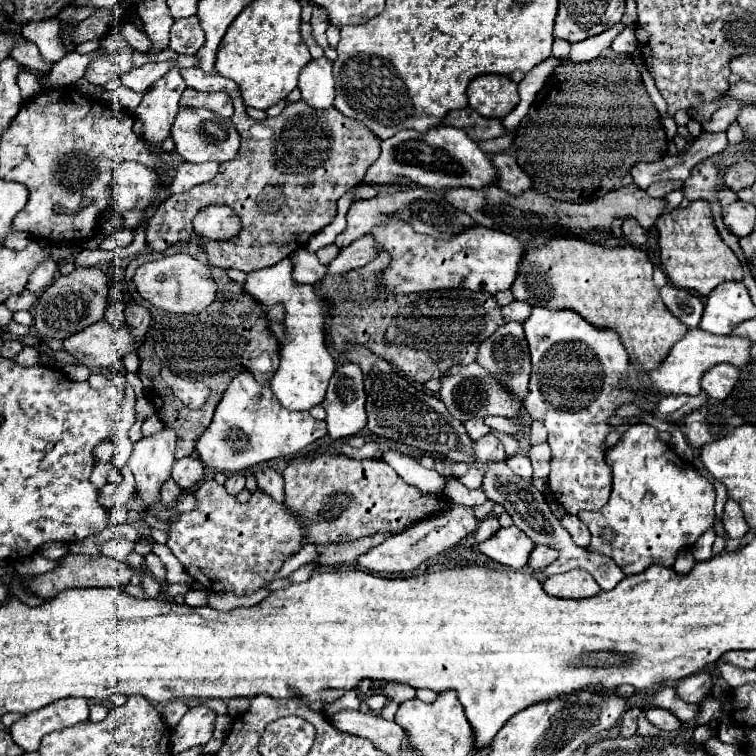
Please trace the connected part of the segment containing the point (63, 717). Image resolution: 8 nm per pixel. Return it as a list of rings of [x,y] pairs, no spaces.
[[[60,699],[24,715],[10,727],[10,735],[24,751],[38,751],[44,735],[72,727],[88,719],[88,701],[86,699]]]

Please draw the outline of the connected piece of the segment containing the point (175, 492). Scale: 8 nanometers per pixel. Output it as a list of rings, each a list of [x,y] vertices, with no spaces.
[[[170,479],[170,483],[164,483],[164,487],[162,487],[162,503],[164,505],[172,505],[172,503],[176,503],[176,499],[182,495],[182,489]]]

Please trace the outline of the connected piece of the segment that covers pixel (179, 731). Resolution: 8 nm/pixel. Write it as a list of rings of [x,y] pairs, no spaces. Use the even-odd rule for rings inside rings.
[[[192,707],[176,725],[170,737],[170,753],[182,753],[192,747],[204,745],[212,739],[212,725],[216,713],[208,707]]]

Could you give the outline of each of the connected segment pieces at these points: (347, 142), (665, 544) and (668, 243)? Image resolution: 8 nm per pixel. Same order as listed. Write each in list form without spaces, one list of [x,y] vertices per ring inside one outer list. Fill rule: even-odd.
[[[196,67],[180,69],[186,87],[196,91],[226,91],[234,101],[232,121],[242,135],[240,151],[234,159],[220,163],[216,177],[202,183],[188,193],[170,195],[160,203],[146,227],[148,247],[156,253],[166,247],[194,237],[192,219],[206,205],[228,205],[242,219],[242,233],[226,243],[208,241],[204,251],[214,267],[240,269],[252,273],[270,267],[330,225],[336,217],[336,201],[352,187],[356,187],[366,169],[380,155],[380,139],[362,123],[348,119],[336,107],[328,111],[312,111],[302,99],[288,103],[282,115],[254,121],[246,115],[246,105],[236,83],[224,79],[220,73],[208,75]]]
[[[632,425],[622,441],[608,449],[606,453],[606,463],[612,467],[614,473],[614,485],[612,485],[612,495],[610,501],[600,509],[600,511],[580,511],[578,517],[584,521],[588,527],[592,539],[588,543],[588,551],[608,555],[610,559],[616,561],[616,565],[626,573],[626,575],[636,575],[648,569],[650,565],[658,563],[668,569],[672,569],[672,563],[676,561],[676,551],[682,551],[684,547],[692,547],[696,539],[708,531],[714,525],[714,487],[708,479],[704,479],[690,463],[682,461],[666,441],[660,439],[660,433],[650,427],[650,425]],[[600,527],[612,527],[616,531],[616,539],[608,545],[602,543],[600,539]]]
[[[694,201],[686,209],[678,207],[662,213],[656,221],[656,227],[660,233],[660,265],[672,285],[680,289],[700,291],[700,297],[706,297],[724,281],[742,281],[740,261],[720,239],[708,203]]]

